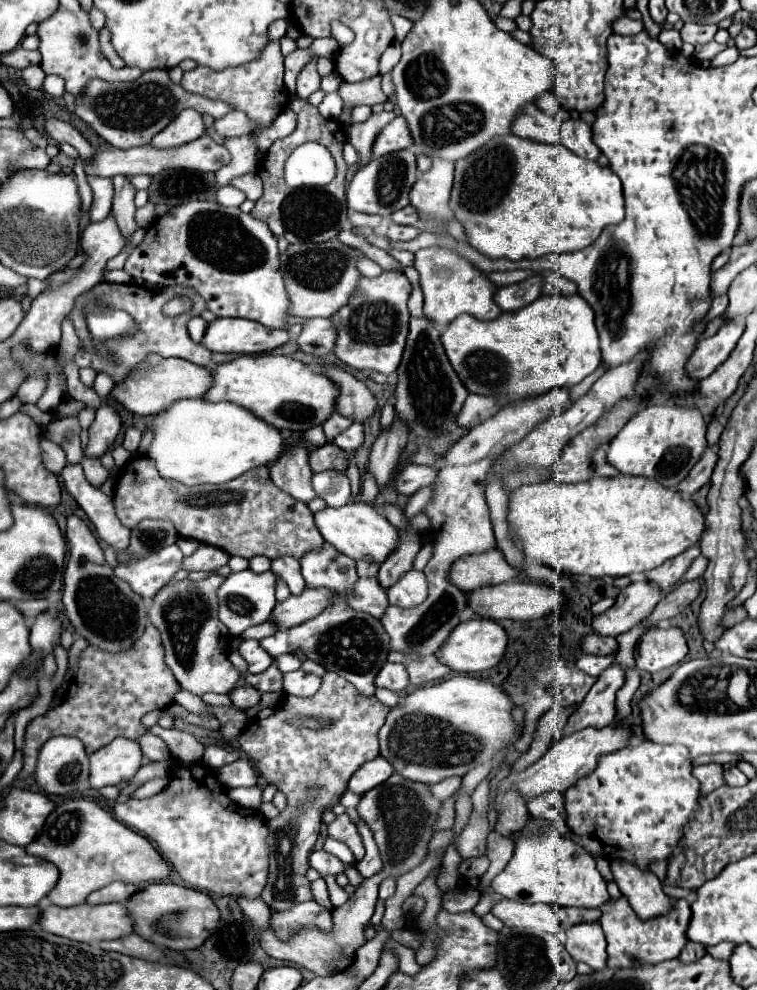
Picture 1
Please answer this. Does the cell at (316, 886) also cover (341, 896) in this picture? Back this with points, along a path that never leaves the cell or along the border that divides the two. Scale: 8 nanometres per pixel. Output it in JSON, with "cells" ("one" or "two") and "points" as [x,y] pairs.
{"cells":"two","points":[[324,878],[327,884],[329,899],[330,902],[333,904],[334,908]]}

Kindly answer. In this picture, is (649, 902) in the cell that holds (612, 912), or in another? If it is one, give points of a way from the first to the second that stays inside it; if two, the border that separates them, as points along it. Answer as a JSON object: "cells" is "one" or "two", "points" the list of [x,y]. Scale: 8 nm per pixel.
{"cells":"two","points":[[622,896],[627,898],[629,905],[641,921],[648,921],[664,914],[667,915],[667,913],[670,913],[675,908],[676,901]]}

